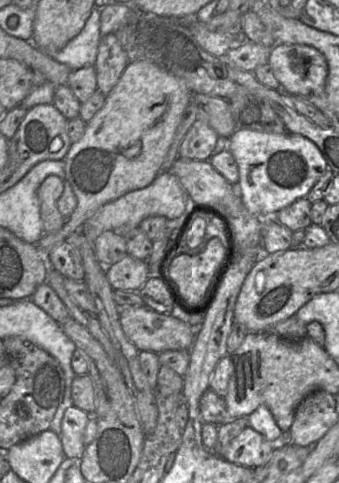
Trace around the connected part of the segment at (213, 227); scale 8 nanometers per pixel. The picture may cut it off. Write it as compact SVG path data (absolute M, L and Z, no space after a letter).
M210 212L198 213L185 229L176 252L197 255L214 237L218 237L222 244L225 241L221 221Z

